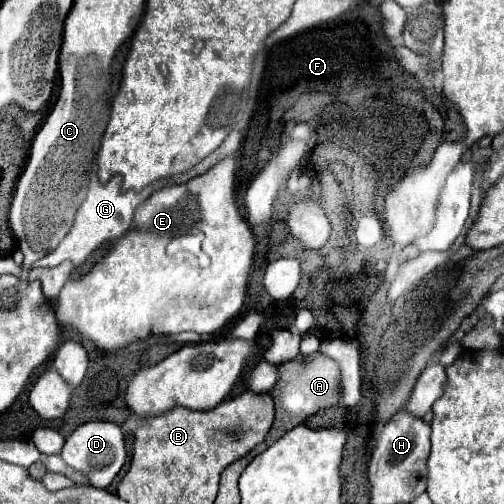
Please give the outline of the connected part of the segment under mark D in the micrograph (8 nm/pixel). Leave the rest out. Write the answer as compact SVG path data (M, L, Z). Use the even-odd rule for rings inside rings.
M103 420L85 422L67 438L63 452L61 452L61 458L65 460L67 466L71 466L73 470L77 470L85 478L89 478L87 482L91 486L107 488L115 480L115 476L121 472L123 464L127 462L123 430L121 430L121 426L117 426L113 422L103 422Z

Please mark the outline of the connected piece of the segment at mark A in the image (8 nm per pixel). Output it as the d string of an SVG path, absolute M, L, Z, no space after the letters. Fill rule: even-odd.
M315 352L311 356L299 356L279 366L279 386L271 390L271 396L275 398L275 422L271 432L267 434L267 440L255 448L255 454L263 452L269 444L273 444L291 428L303 424L305 418L317 414L323 408L337 406L341 400L341 368L335 360L323 356L321 352Z

